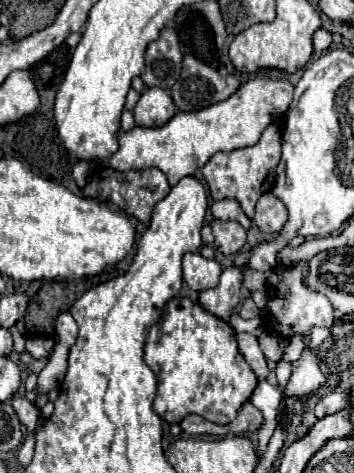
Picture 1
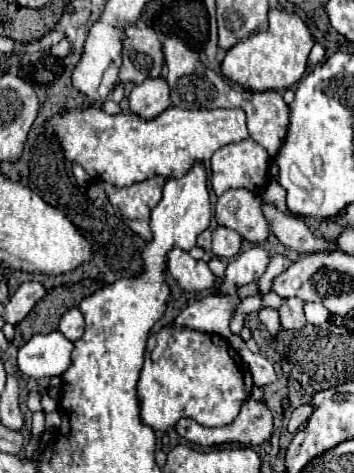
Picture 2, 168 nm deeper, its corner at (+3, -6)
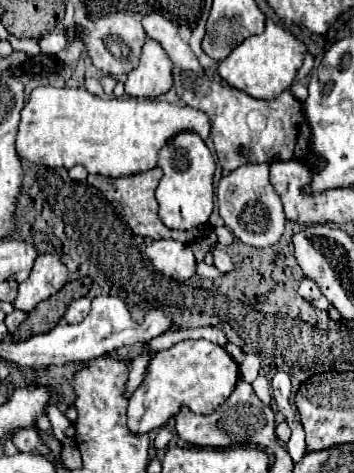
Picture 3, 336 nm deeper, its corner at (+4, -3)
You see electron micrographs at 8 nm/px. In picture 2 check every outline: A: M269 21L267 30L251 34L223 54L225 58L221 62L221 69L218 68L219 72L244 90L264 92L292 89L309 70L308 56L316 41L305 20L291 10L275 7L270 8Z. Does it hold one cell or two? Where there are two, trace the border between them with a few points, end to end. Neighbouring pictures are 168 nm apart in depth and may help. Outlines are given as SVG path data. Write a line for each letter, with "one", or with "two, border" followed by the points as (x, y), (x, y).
A: one

